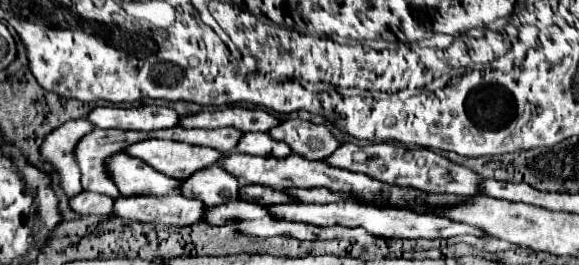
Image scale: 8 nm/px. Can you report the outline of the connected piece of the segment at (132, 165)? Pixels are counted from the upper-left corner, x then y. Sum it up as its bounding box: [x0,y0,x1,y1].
[105,154,179,196]

